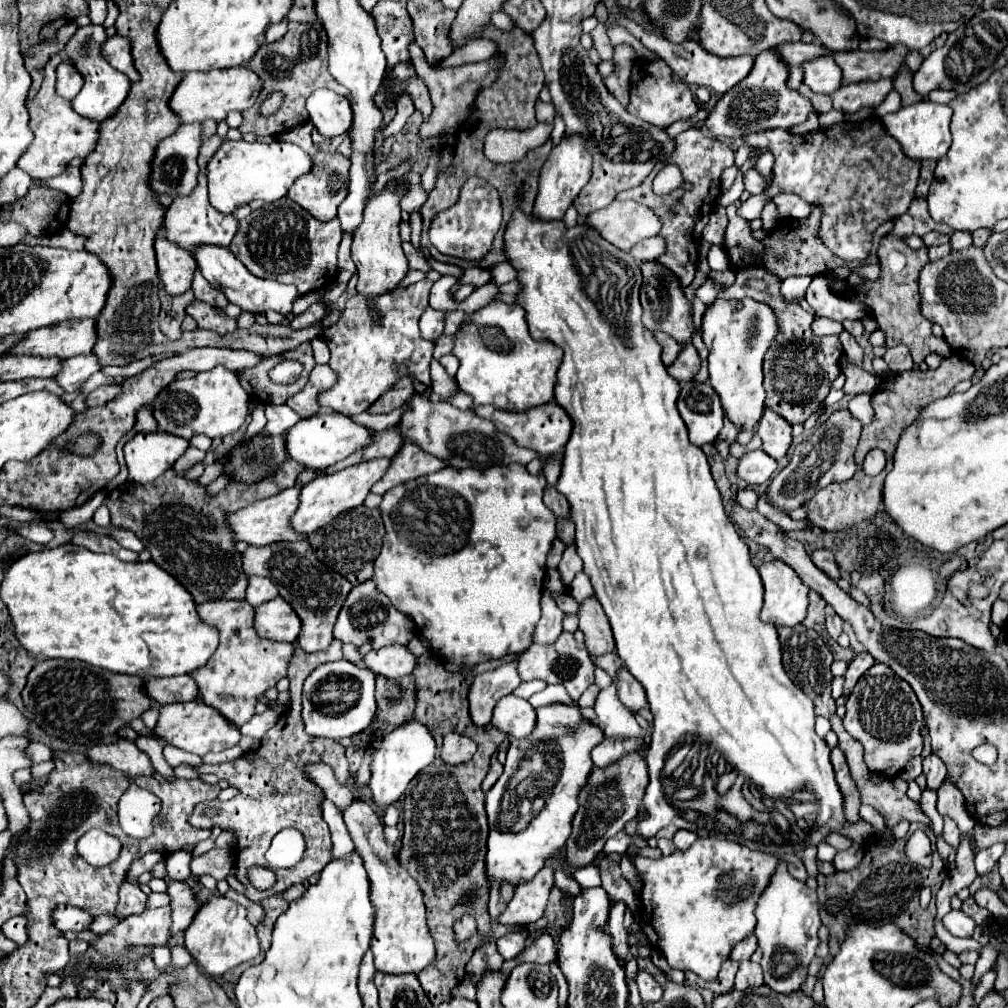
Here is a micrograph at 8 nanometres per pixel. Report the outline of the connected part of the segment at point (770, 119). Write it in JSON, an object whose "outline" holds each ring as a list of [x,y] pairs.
{"outline":[[[766,50],[756,56],[756,64],[752,72],[736,84],[726,96],[718,100],[710,116],[706,118],[706,128],[710,136],[714,138],[740,138],[750,132],[762,132],[770,128],[784,128],[790,130],[810,118],[810,114],[818,114],[808,98],[804,98],[800,92],[790,90],[788,80],[790,68],[786,68],[786,62],[776,54],[776,50]]]}

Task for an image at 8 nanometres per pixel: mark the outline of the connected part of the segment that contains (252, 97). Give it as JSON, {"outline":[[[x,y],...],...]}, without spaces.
{"outline":[[[246,66],[222,68],[222,72],[186,72],[178,88],[170,98],[170,108],[182,118],[182,122],[202,122],[206,118],[224,120],[228,112],[244,112],[254,106],[256,98],[262,92],[262,82],[256,72],[250,72]]]}

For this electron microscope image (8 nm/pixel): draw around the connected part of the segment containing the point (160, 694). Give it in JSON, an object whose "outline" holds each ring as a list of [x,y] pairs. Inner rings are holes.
{"outline":[[[172,676],[172,678],[154,678],[144,682],[144,692],[158,704],[184,702],[198,698],[198,686],[192,676]]]}

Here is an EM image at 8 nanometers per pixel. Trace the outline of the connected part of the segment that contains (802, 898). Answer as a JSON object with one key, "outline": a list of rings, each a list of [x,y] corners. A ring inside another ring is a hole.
{"outline":[[[779,862],[776,868],[776,874],[772,878],[772,884],[766,888],[766,892],[762,892],[758,906],[756,906],[756,930],[754,934],[758,936],[758,946],[762,948],[762,970],[764,970],[764,984],[770,986],[774,992],[778,994],[790,994],[802,988],[802,984],[806,982],[808,976],[808,964],[810,960],[816,956],[816,948],[820,944],[818,938],[818,928],[820,928],[820,916],[818,916],[818,896],[816,890],[810,890],[804,882],[794,880],[788,870],[786,863]]]}

